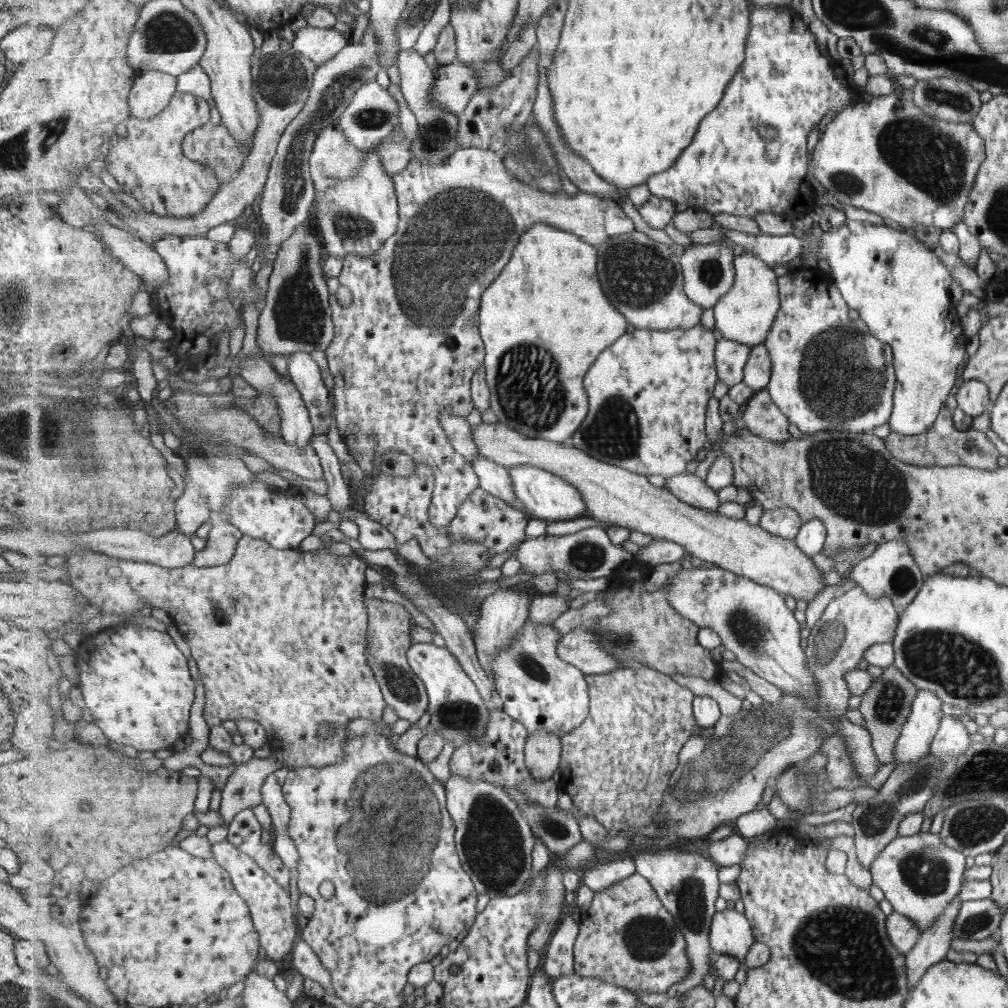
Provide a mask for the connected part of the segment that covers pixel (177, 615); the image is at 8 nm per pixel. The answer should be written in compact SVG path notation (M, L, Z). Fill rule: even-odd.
M244 535L238 542L234 557L223 566L199 567L194 564L181 568L165 568L158 564L148 562L135 562L129 560L120 560L115 557L108 557L105 554L105 574L103 582L99 582L99 592L105 592L105 604L107 610L118 612L120 609L129 610L133 614L139 606L149 603L150 607L163 609L183 638L189 643L192 657L198 665L201 681L204 685L206 694L206 710L210 716L222 721L239 721L248 719L259 722L270 738L268 752L277 752L281 750L288 754L288 763L286 768L290 770L301 767L319 767L339 764L345 758L345 745L351 738L348 732L348 724L352 720L367 719L374 721L389 710L390 704L384 697L382 688L376 674L371 666L367 653L369 614L365 601L365 588L367 576L365 570L369 566L368 562L359 557L354 552L345 557L336 557L331 555L327 549L319 551L301 551L299 548L291 550L281 550L277 545L272 545L263 539ZM323 722L335 724L335 734L331 738L323 739L317 736L319 725Z

